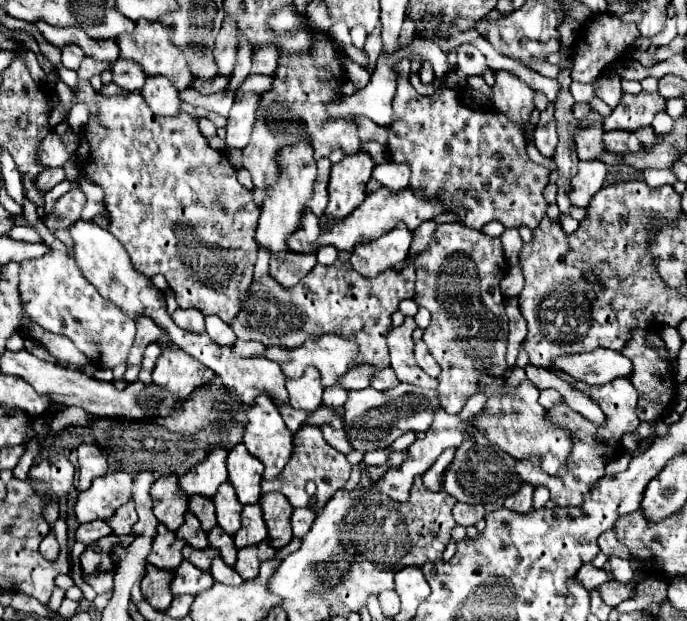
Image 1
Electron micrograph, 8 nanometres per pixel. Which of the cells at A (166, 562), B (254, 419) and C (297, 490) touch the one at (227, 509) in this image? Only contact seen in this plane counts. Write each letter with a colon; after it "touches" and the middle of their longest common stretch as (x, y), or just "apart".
A: apart
B: apart
C: apart

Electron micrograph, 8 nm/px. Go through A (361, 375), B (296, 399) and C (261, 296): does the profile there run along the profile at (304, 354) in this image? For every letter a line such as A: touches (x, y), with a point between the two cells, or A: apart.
A: touches (342, 374)
B: touches (305, 369)
C: touches (334, 333)

